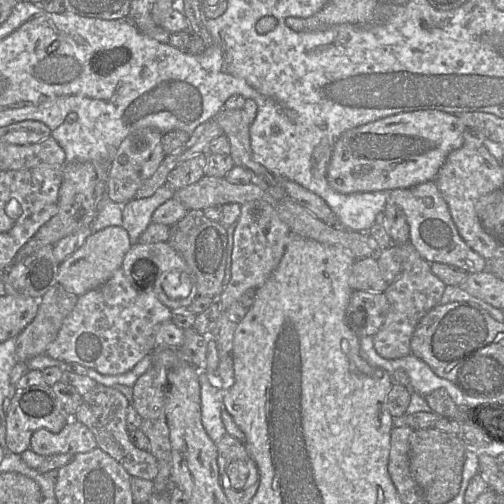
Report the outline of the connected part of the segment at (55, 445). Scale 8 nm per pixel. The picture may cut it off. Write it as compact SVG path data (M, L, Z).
M73 417L59 433L39 429L33 433L30 441L30 448L43 457L54 454L75 456L96 447L97 441L91 430Z

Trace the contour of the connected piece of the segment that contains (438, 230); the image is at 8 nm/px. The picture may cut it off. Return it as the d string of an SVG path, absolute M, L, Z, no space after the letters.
M427 181L410 188L388 191L387 201L397 205L404 212L410 229L410 242L429 263L439 262L457 266L469 274L488 268L488 260L471 249L460 236L452 219L449 207L435 181Z

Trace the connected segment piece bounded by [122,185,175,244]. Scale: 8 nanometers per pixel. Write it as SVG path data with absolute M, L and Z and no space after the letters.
M163 185L152 196L132 199L122 206L122 227L128 232L132 244L138 241L150 225L154 211L172 198L174 193L171 188Z

